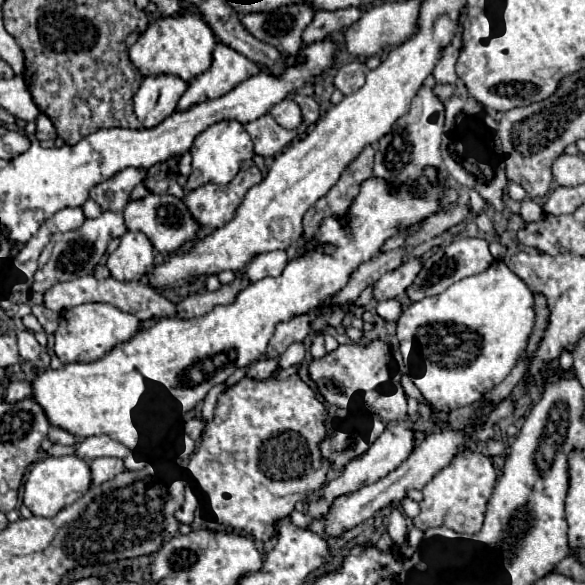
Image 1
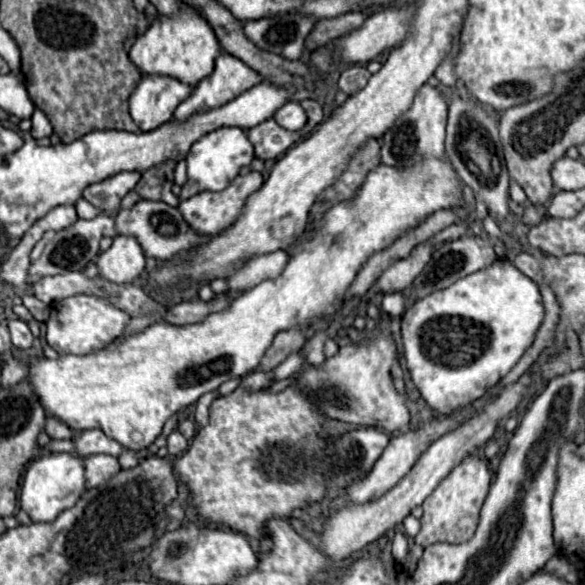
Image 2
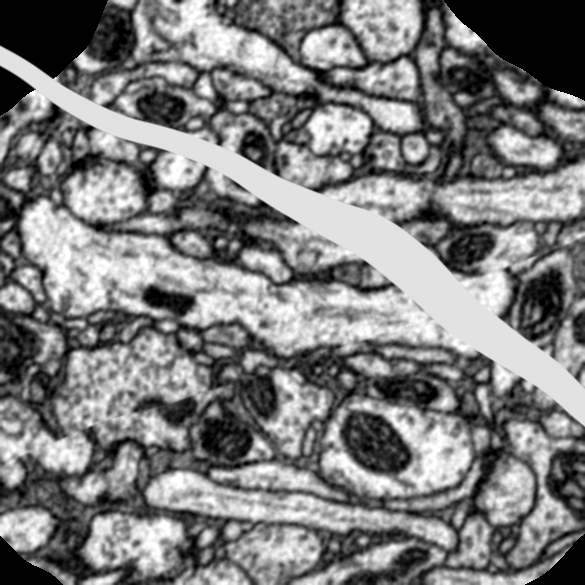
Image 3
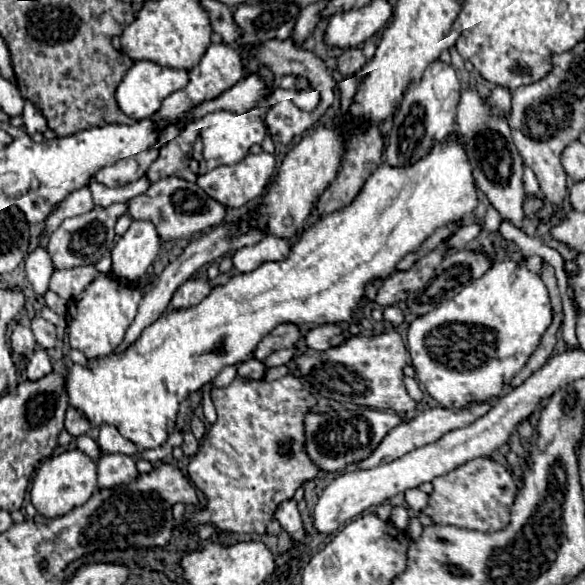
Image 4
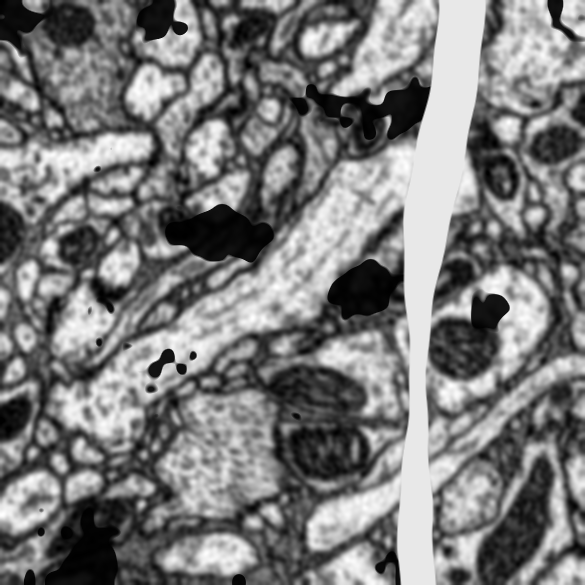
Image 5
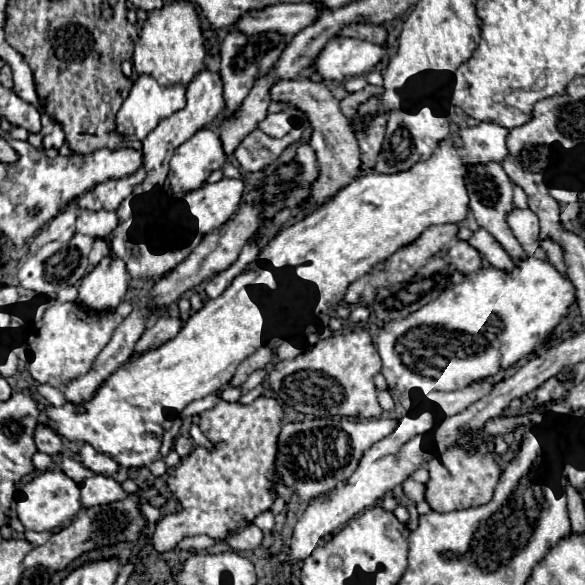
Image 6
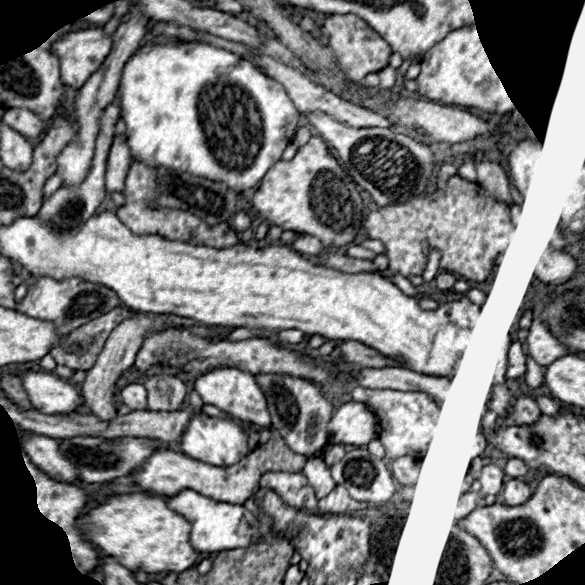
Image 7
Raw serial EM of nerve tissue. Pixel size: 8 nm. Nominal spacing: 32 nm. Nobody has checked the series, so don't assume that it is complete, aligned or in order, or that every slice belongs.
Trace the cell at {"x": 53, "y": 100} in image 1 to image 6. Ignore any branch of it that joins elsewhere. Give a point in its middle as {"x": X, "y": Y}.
{"x": 78, "y": 48}

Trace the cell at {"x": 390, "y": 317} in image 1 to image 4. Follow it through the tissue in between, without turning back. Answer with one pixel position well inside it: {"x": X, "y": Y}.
{"x": 393, "y": 315}

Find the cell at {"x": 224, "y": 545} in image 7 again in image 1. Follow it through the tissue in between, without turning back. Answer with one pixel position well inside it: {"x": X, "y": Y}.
{"x": 157, "y": 99}

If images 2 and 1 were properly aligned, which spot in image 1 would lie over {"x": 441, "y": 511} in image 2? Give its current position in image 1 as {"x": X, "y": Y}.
{"x": 443, "y": 498}

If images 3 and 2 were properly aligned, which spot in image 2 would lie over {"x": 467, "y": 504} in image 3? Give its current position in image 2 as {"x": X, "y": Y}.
{"x": 566, "y": 320}

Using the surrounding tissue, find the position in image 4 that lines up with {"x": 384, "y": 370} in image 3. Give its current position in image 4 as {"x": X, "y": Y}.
{"x": 415, "y": 283}

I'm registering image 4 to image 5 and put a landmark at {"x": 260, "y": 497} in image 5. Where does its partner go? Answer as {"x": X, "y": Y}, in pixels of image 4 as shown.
{"x": 278, "y": 498}

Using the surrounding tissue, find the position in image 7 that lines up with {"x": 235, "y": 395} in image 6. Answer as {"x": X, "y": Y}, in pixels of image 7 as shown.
{"x": 378, "y": 258}

